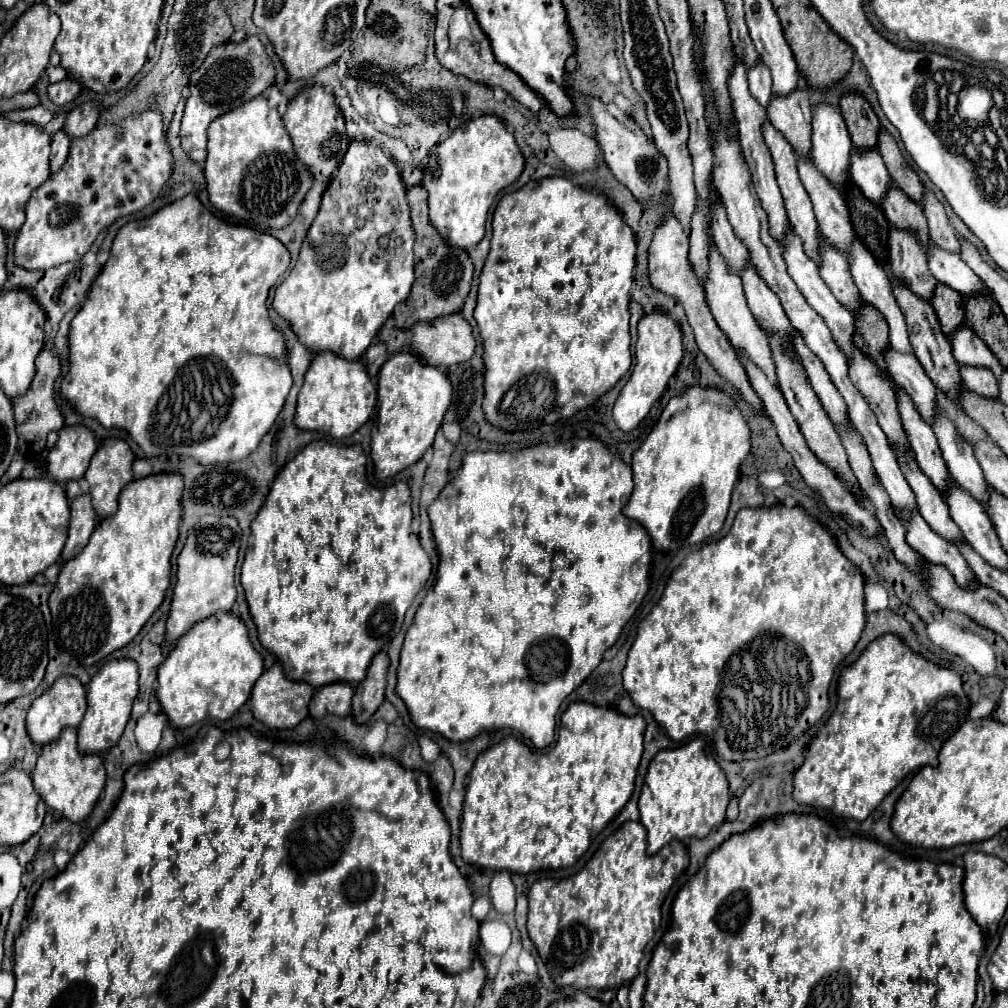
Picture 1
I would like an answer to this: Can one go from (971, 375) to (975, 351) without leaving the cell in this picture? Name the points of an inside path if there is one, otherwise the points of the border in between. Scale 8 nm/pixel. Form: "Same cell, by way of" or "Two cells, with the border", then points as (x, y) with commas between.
Two cells, with the border (960, 365), (986, 366), (995, 373), (996, 377), (998, 377)

